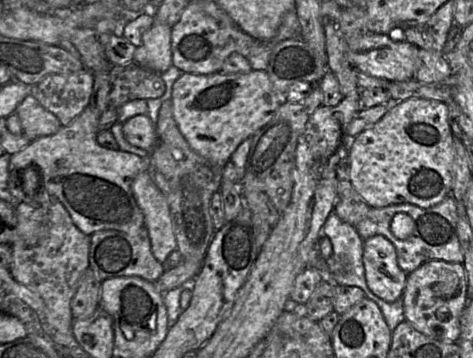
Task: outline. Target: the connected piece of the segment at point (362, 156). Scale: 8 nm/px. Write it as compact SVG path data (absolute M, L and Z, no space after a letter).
M407 99L396 101L395 105L373 126L354 137L349 155L349 175L353 187L371 208L382 208L397 204L412 204L420 208L430 208L451 196L453 183L453 163L455 159L454 136L448 121L448 106L444 102L429 99Z

